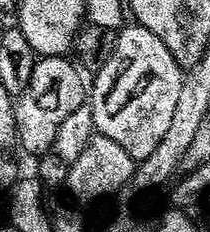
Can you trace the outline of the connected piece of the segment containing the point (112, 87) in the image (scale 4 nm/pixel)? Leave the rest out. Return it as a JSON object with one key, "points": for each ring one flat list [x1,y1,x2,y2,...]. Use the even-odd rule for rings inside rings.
{"points":[[127,24,118,31,117,37,111,55,102,59,103,67,96,72,95,83,92,86,90,83,89,105,96,131,121,144,131,158,138,160,149,156,161,144,161,136,169,132,185,70,149,28]]}

